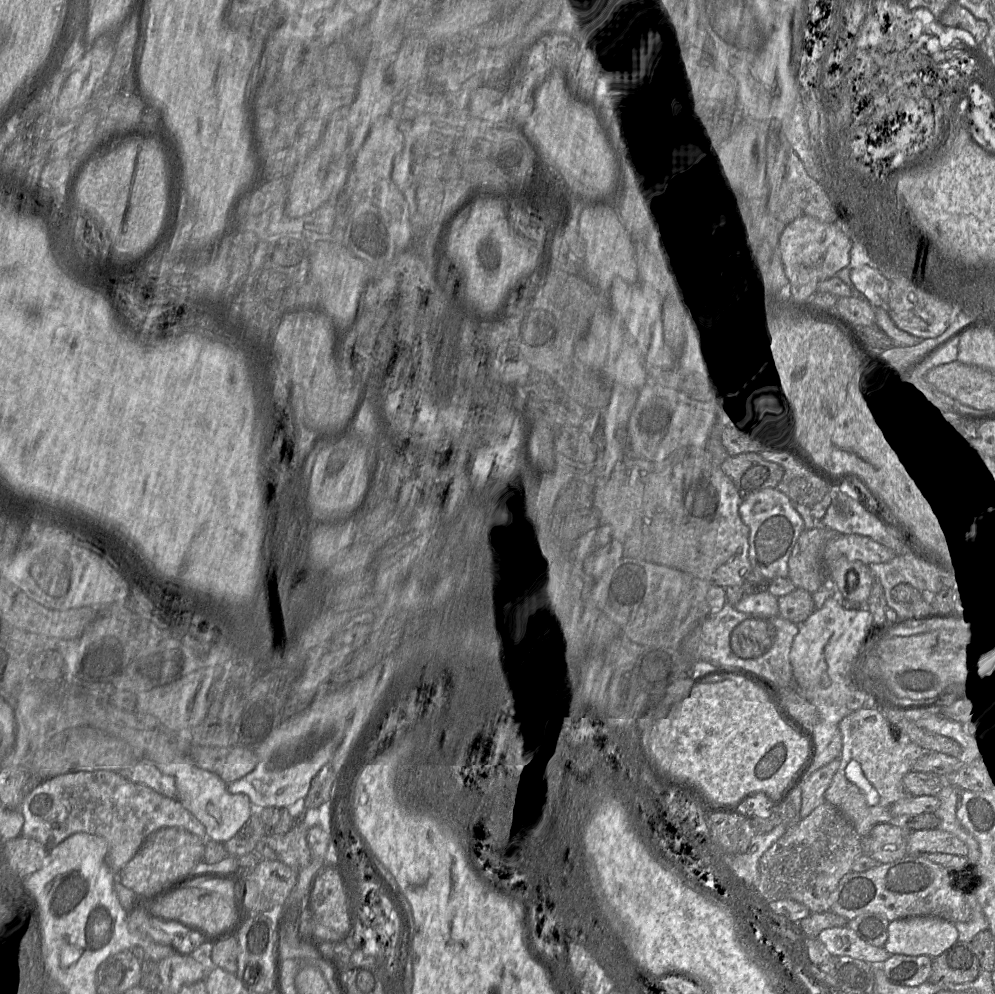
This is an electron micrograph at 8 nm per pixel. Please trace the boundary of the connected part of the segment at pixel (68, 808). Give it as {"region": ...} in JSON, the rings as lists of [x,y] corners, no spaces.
{"region":[[[72,772],[44,779],[19,807],[23,816],[20,836],[38,842],[45,852],[75,833],[102,838],[107,844],[106,867],[117,873],[140,849],[145,839],[162,828],[176,828],[206,841],[203,828],[177,801],[166,801],[148,787],[127,781],[117,772]]]}

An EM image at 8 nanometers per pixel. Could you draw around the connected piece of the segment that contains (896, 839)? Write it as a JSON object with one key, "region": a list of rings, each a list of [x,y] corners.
{"region":[[[876,824],[867,837],[862,837],[862,851],[880,864],[894,861],[910,850],[910,832],[903,824]]]}

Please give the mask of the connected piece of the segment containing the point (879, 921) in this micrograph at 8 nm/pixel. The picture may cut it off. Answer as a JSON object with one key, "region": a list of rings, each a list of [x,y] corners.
{"region":[[[862,913],[849,920],[847,927],[852,929],[865,942],[873,946],[884,947],[888,938],[890,922],[885,915]]]}

